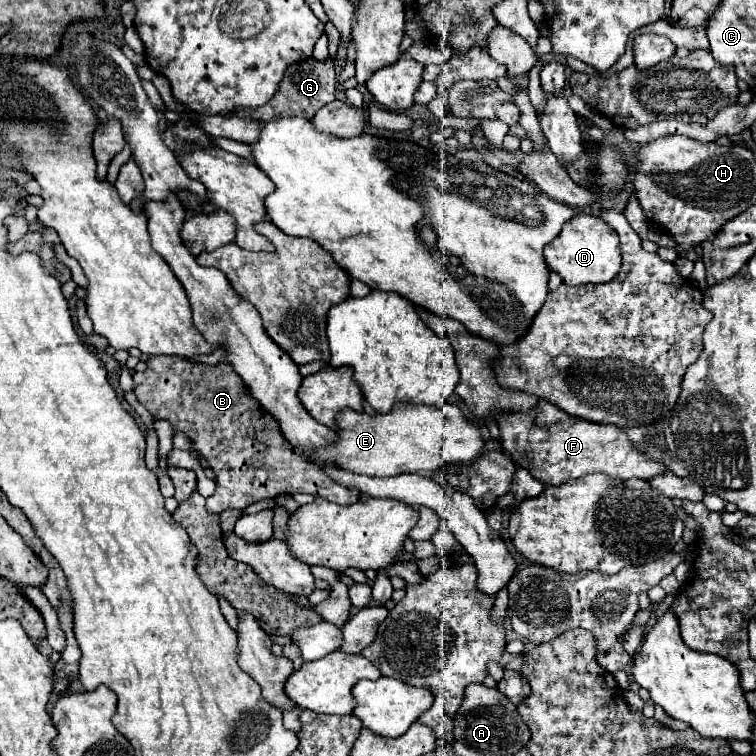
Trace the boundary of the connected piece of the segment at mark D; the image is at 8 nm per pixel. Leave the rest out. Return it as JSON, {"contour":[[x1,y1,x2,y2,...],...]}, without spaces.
{"contour":[[576,213,568,223,564,223,560,235,544,247,546,265,556,271,566,285,582,283,608,283,614,279,622,267,622,253,618,243,618,233,602,219,590,213]]}

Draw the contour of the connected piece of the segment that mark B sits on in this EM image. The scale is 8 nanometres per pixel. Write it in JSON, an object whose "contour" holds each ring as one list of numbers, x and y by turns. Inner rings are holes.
{"contour":[[166,355,150,357,148,367,144,371,136,371,134,383,136,383,134,393,138,401,154,415,154,419,164,419,172,425,174,433,184,433,192,441,194,449,214,469,216,491,212,497,206,499,206,509,210,513,222,513,226,509,242,511,252,503,274,499,282,493,290,493,290,495,310,493,314,497,322,497,338,505,352,505,360,501,360,491,342,487,340,483,328,479,328,475,324,475,320,467,316,467,314,463,308,463,304,455,294,451,294,447,286,441,284,433,280,431,278,421,250,395,242,377,234,371,230,363,206,365,190,359,168,359]]}

